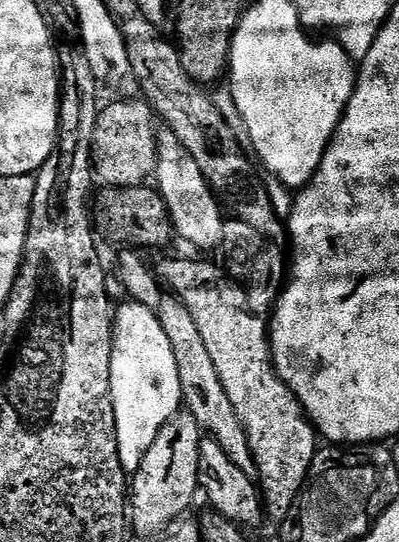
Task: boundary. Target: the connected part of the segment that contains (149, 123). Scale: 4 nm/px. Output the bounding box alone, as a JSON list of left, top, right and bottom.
[90,99,160,189]

